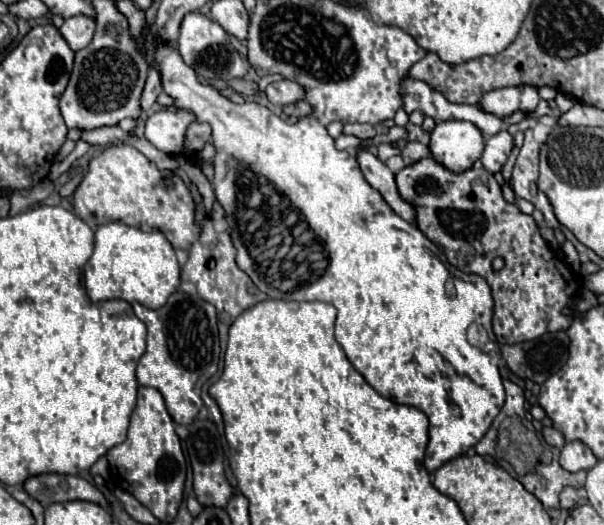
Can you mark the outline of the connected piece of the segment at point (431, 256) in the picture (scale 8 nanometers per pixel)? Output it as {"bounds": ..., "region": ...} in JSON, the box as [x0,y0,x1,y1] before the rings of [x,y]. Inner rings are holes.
{"bounds":[147,37,505,473],"region":[[[155,37],[147,39],[147,57],[149,61],[159,61],[159,69],[163,69],[163,91],[169,93],[175,99],[175,107],[183,107],[189,109],[197,115],[197,121],[207,121],[213,127],[213,143],[217,147],[217,155],[213,159],[215,163],[215,179],[213,179],[213,187],[215,187],[215,195],[217,201],[223,205],[225,209],[225,217],[229,223],[229,233],[231,239],[235,243],[237,249],[237,265],[251,277],[251,281],[263,291],[267,293],[271,299],[293,299],[293,301],[325,301],[331,303],[337,309],[337,333],[335,339],[341,345],[341,349],[345,351],[347,359],[351,361],[351,365],[365,377],[365,381],[383,397],[393,399],[395,403],[401,405],[413,405],[419,411],[423,411],[429,417],[429,445],[427,445],[427,453],[425,453],[425,469],[429,473],[433,473],[435,469],[439,469],[443,463],[463,455],[467,449],[471,449],[473,445],[477,445],[477,441],[487,433],[487,429],[491,427],[491,421],[497,417],[499,409],[503,407],[505,402],[505,389],[503,379],[499,374],[499,365],[501,353],[499,353],[499,345],[495,341],[493,329],[491,329],[491,317],[493,317],[493,297],[491,297],[491,287],[487,285],[487,281],[479,275],[469,275],[469,281],[465,281],[465,277],[455,277],[455,289],[457,295],[455,297],[447,297],[445,293],[445,281],[449,275],[449,269],[445,267],[443,259],[439,257],[439,253],[431,247],[431,241],[419,231],[417,225],[407,223],[405,219],[401,219],[381,197],[379,191],[375,191],[363,177],[359,163],[355,159],[355,155],[347,153],[347,151],[339,151],[335,149],[335,141],[333,137],[327,133],[327,129],[313,117],[307,115],[303,119],[299,119],[297,123],[285,123],[281,117],[277,117],[275,113],[271,113],[267,107],[261,107],[257,103],[245,101],[241,105],[231,103],[227,97],[219,95],[217,89],[213,89],[211,85],[203,85],[197,81],[197,75],[191,67],[183,65],[183,59],[177,53],[177,47],[171,45],[159,45],[159,49],[155,49]],[[285,247],[287,253],[281,253],[279,249]],[[471,323],[479,323],[487,329],[489,333],[489,341],[477,349],[467,341],[467,327]]]}

